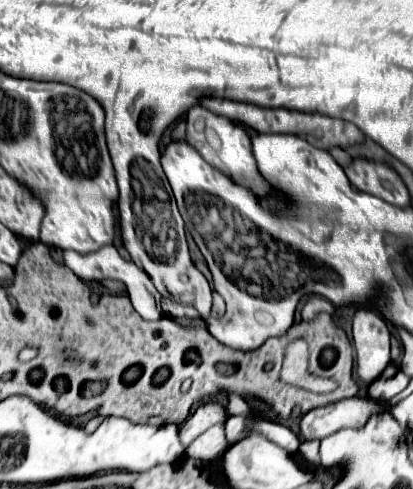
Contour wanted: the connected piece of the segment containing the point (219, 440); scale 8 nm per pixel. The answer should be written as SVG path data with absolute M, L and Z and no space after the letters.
M222 425L210 427L206 433L202 433L188 449L186 453L196 459L204 461L216 461L224 451L228 449L226 441L225 428Z

